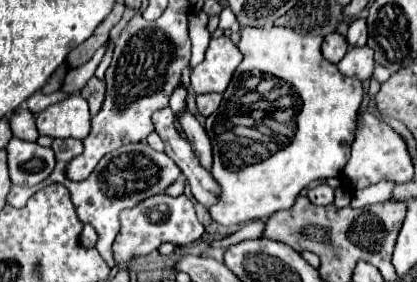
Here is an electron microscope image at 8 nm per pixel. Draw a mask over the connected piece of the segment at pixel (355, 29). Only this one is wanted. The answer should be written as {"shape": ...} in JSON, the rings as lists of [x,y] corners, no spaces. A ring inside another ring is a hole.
{"shape":[[[357,17],[357,19],[351,23],[349,33],[345,35],[345,39],[347,39],[347,43],[349,43],[351,47],[363,47],[363,45],[367,45],[367,25],[365,25],[365,19]]]}

